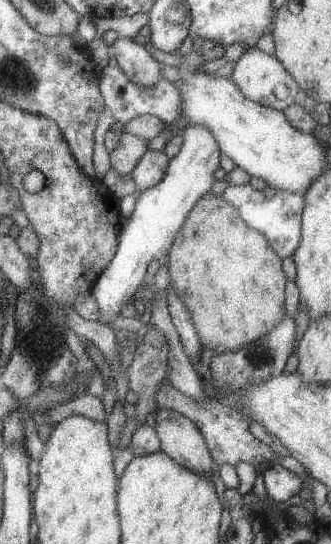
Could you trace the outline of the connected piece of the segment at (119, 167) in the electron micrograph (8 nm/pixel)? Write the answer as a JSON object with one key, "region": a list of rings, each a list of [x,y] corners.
{"region":[[[126,131],[122,133],[117,148],[111,152],[111,167],[121,175],[131,174],[147,152],[149,141],[139,136],[133,136]]]}

